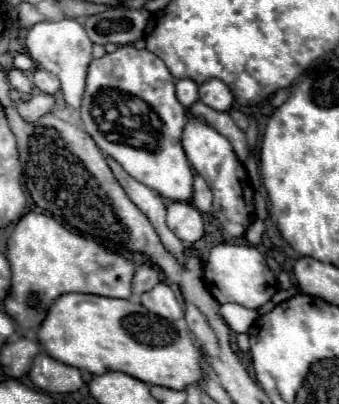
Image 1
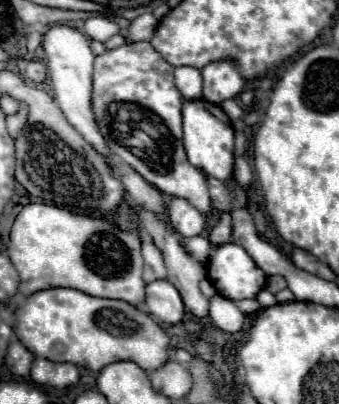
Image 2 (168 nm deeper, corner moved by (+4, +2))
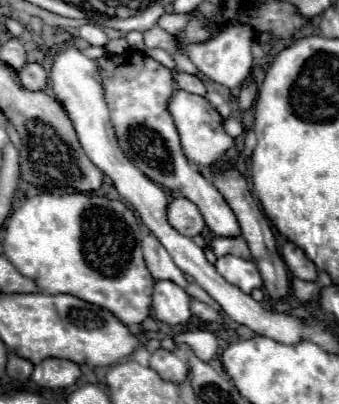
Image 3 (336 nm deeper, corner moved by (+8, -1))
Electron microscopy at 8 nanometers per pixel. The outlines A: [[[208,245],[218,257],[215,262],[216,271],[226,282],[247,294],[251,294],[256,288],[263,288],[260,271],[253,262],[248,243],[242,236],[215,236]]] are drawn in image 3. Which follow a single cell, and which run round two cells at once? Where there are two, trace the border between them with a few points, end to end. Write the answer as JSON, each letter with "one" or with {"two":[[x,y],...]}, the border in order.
{"A":{"two":[[218,257],[229,253],[252,261]]}}

